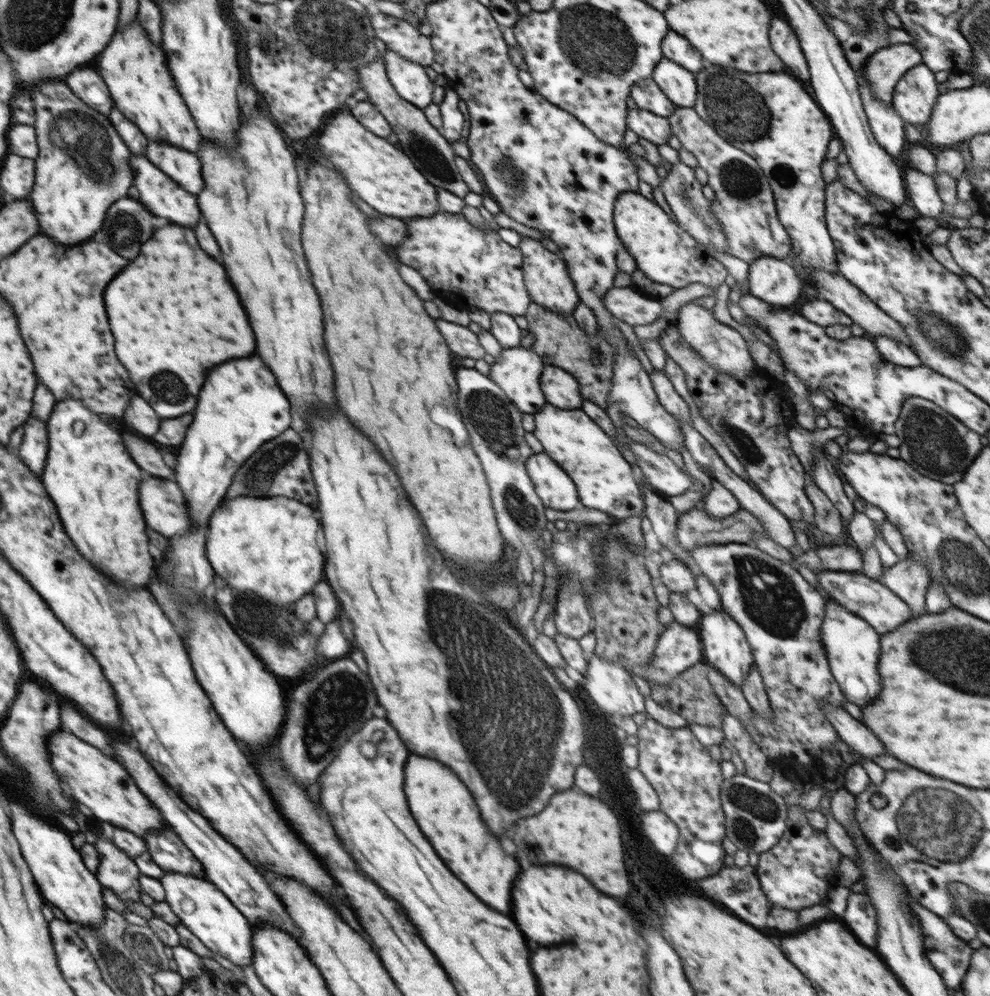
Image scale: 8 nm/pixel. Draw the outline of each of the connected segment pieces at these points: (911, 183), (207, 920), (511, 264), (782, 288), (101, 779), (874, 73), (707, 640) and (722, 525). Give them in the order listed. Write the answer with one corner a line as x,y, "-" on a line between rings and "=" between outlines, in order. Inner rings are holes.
909,169
903,177
908,190
908,202
920,217
936,219
946,208
937,191
935,178
916,169
=
165,872
160,882
166,891
165,901
170,905
180,922
194,933
211,952
217,952
236,964
253,964
253,928
250,921
231,903
231,899
222,894
215,884
204,878
190,874
=
438,212
438,214
428,216
428,218
408,218
408,220
404,220
404,222
406,222
406,238
404,238
400,244
394,244
394,246
392,246
392,250
394,250
394,252
398,252
398,250
400,250
400,262
402,262
402,264
406,264
406,266
412,266
414,270
418,270
418,272
424,276
424,280
429,284
432,290
448,292
448,294
454,294
456,298
460,296
462,300
466,300
466,306
472,306
472,304
470,304
470,300
472,300
472,298
476,298
476,296
478,296
478,302
480,302
480,298
484,298
483,310
490,315
495,312
505,312
513,317
525,314
527,306
531,303
531,298
528,294
523,277
523,256
519,247
512,247
502,241
497,230
487,231
476,228
471,222
468,222
465,219
465,215
448,214
448,212
=
761,256
749,264
749,294
771,304
789,308
801,294
801,280
789,260
=
58,734
49,738
49,751
56,754
56,772
60,772
60,776
64,776
68,784
72,784
72,790
76,792
80,804
88,806
96,818
110,822
116,828
130,830
136,837
144,837
146,830
164,828
164,818
160,810
154,808
154,804
140,792
130,776
126,780
126,770
116,760
108,758
98,748
82,742
72,734
=
911,43
892,44
870,53
863,64
864,78
872,95
890,107
897,83
908,70
920,63
922,55
=
723,608
714,610
708,615
702,615
700,622
700,638
703,646
704,661
719,670
723,675
731,680
736,686
742,686
751,668
755,666
753,652
744,631
736,620
728,615
=
690,509
679,514
677,539
686,551
705,544
751,542
755,534
766,534
763,524
746,509
738,509
733,515
717,519
707,512

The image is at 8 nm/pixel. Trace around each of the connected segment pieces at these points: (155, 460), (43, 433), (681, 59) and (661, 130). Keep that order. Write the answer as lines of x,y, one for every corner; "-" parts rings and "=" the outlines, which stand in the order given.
124,434
124,445
128,448
128,452
132,452
132,457
136,456
135,462
144,468
148,474
152,476
160,476
166,480
175,480
175,469
166,466
162,462
162,454
158,452
158,448
154,448
150,442
132,436
132,434
=
32,417
24,426
23,441
18,454
36,476
42,476
50,447
46,421
=
672,30
662,40
662,52
664,52
663,56
668,60
680,64
682,68
686,68
690,72
700,72
704,68
700,52
696,52
688,44
688,40
684,40
684,36
680,36
680,34
672,32
=
628,109
626,126
639,137
650,141
654,145
666,145
672,135
672,129
666,118
657,116
643,109

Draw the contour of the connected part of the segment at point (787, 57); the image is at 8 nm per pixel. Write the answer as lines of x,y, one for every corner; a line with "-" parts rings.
772,13
770,42
772,50
781,61
790,68
790,74
798,78
802,84
810,88
810,72
808,63
799,45
796,33
786,18

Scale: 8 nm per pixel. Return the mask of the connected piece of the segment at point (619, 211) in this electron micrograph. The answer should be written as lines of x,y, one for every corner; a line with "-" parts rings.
623,192
614,203
613,222
621,243
634,257
637,268
658,284
684,288
700,283
716,289
726,280
727,268
657,205
639,192

